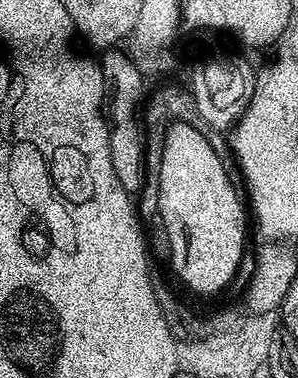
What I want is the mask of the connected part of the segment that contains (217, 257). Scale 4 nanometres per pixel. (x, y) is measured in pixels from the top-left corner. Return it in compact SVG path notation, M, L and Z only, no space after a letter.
M172 121L163 132L160 144L159 215L169 233L172 250L170 267L176 270L177 277L196 295L216 295L235 277L240 267L240 258L244 255L246 207L240 204L241 192L231 183L222 161L218 161L218 153L214 153L211 138L192 126L196 125L188 121Z

